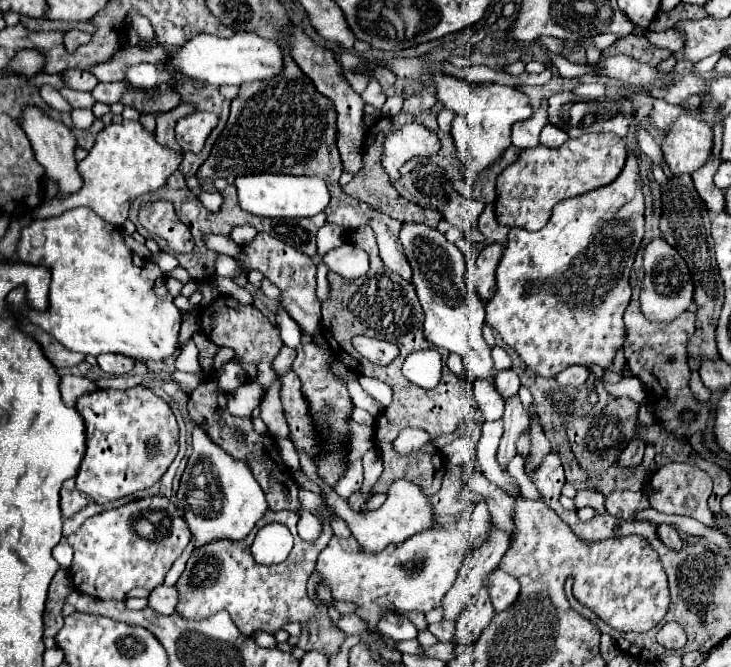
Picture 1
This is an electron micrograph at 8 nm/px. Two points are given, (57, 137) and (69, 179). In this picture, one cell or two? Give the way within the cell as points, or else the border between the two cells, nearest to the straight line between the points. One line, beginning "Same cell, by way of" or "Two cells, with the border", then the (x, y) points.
Same cell, by way of (51, 146)

